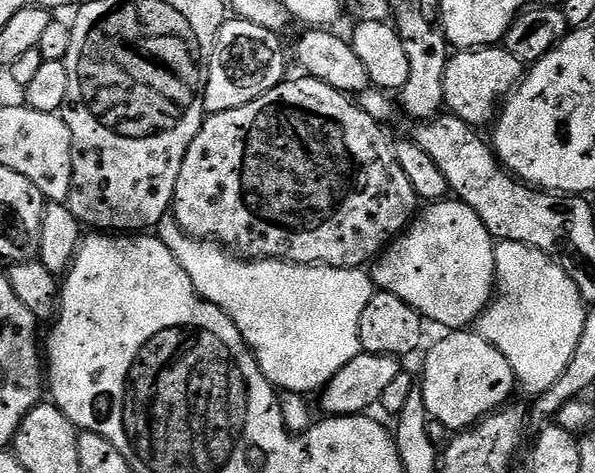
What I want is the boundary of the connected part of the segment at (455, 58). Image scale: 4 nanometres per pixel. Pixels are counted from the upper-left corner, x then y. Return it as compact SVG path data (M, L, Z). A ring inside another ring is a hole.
M503 46L458 51L450 55L443 78L445 108L468 124L488 125L498 115L499 105L506 99L507 90L516 88L525 79L526 71L526 65Z

